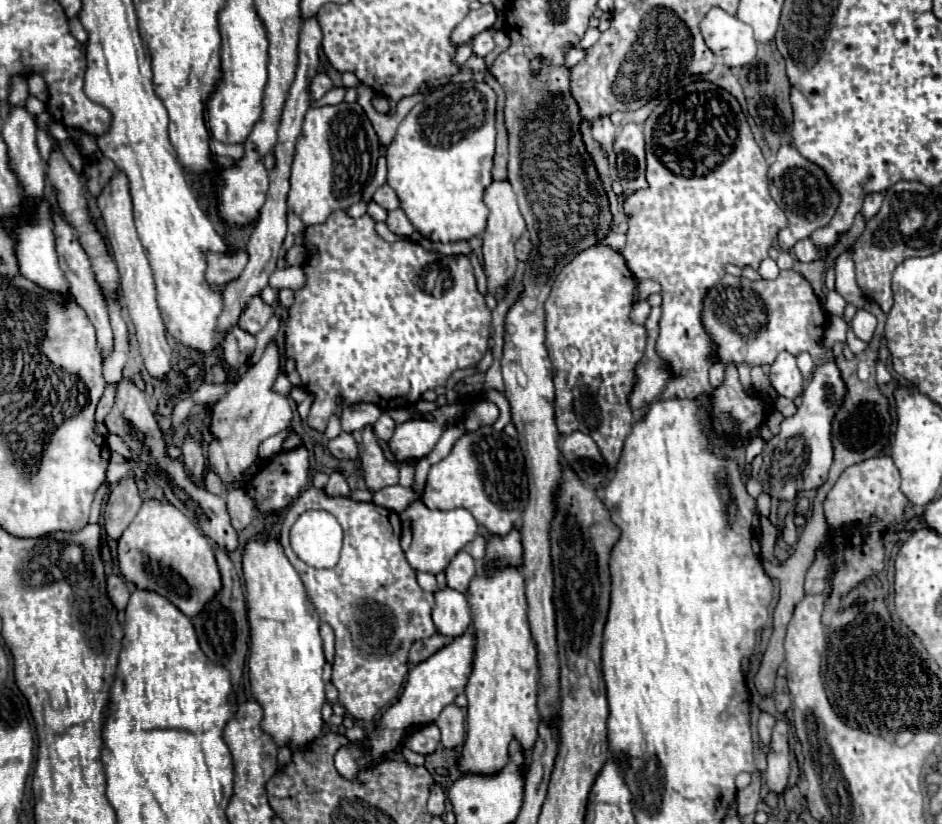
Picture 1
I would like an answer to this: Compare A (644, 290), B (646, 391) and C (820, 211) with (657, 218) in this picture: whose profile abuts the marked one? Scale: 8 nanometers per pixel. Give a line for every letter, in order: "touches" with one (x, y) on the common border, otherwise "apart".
A: touches (651, 280)
B: touches (660, 358)
C: touches (787, 220)

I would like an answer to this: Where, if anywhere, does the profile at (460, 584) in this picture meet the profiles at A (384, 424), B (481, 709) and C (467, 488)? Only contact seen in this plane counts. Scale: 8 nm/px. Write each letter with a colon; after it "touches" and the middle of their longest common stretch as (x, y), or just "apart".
A: apart
B: touches (471, 581)
C: apart

